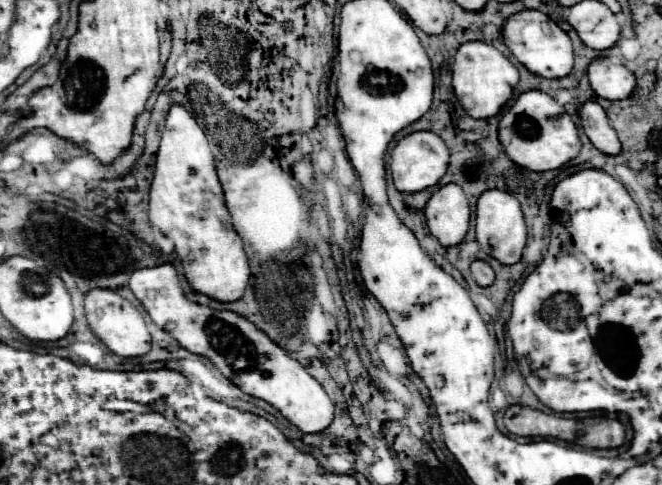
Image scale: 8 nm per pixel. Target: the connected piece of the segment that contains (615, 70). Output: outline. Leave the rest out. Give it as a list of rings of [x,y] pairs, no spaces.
[[[609,57],[593,59],[587,69],[587,75],[593,91],[609,101],[627,99],[637,85],[635,75],[623,63],[617,63]]]

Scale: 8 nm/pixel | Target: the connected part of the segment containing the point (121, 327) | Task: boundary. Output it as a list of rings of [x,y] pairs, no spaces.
[[[91,289],[85,295],[85,313],[93,333],[109,347],[109,351],[121,357],[139,357],[151,349],[151,335],[141,311],[119,293],[111,289]]]

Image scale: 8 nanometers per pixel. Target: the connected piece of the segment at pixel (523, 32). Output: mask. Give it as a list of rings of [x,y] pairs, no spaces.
[[[525,9],[511,15],[503,25],[503,39],[509,51],[523,63],[531,73],[547,79],[567,77],[573,69],[573,43],[569,35],[545,13]]]

